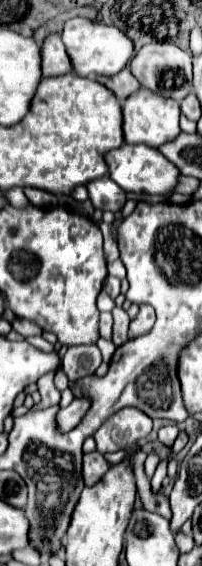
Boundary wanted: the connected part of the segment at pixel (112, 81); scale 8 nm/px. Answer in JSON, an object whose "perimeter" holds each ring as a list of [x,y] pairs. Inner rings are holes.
{"perimeter":[[[125,67],[123,73],[117,73],[117,75],[113,75],[113,77],[97,77],[97,81],[99,81],[101,85],[105,85],[107,89],[111,89],[113,95],[119,97],[121,103],[123,103],[131,93],[135,93],[135,91],[141,87],[139,81],[131,75],[129,67]]]}

